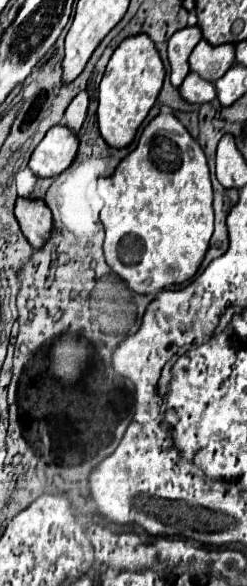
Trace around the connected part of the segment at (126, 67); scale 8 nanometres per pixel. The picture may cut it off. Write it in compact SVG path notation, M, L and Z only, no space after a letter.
M131 35L131 39L123 39L123 43L113 51L99 85L97 109L101 135L111 147L125 147L133 141L137 127L155 105L155 99L163 85L163 77L163 61L159 57L159 51L155 49L155 43L151 43L147 35Z

